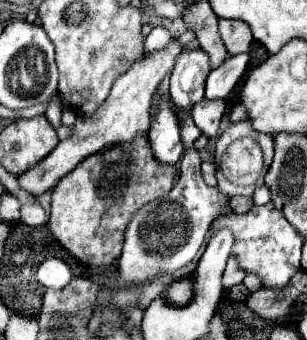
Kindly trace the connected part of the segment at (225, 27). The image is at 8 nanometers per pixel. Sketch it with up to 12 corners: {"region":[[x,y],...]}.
{"region":[[221,18],[219,32],[229,54],[251,48],[245,22]]}

